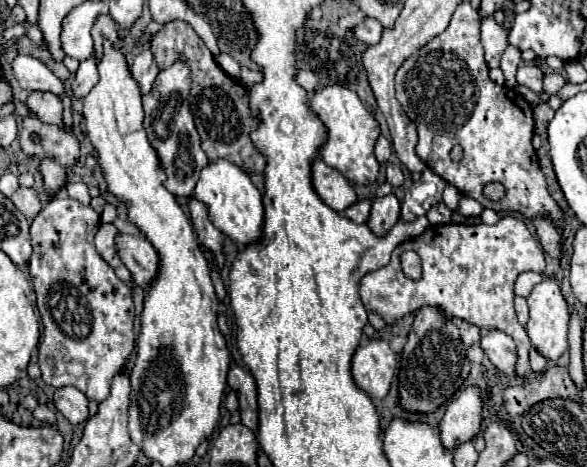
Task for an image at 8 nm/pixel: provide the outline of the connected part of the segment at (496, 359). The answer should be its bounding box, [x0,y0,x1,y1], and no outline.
[480,331,516,377]

